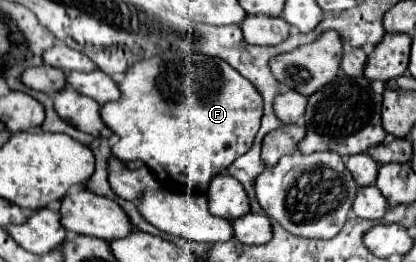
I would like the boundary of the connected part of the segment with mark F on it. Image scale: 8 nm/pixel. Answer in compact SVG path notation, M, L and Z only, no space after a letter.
M167 51L167 53L157 53L149 59L141 59L137 61L135 65L131 65L125 73L125 79L119 83L119 91L121 91L121 97L117 101L109 101L105 105L101 105L101 119L105 121L105 125L109 129L113 129L113 133L119 135L119 141L113 145L113 153L115 157L119 157L121 161L129 163L129 161L143 161L151 173L155 175L155 179L165 187L165 189L171 189L171 191L181 191L181 193L193 193L193 195L199 195L199 193L205 193L207 187L209 187L209 181L213 175L225 171L239 155L247 153L247 149L251 147L257 131L259 131L259 125L261 125L261 115L263 115L263 99L261 95L257 93L257 89L243 77L239 75L231 65L227 65L223 59L215 59L215 57L205 57L205 55L181 55L181 53L173 53L173 51Z

